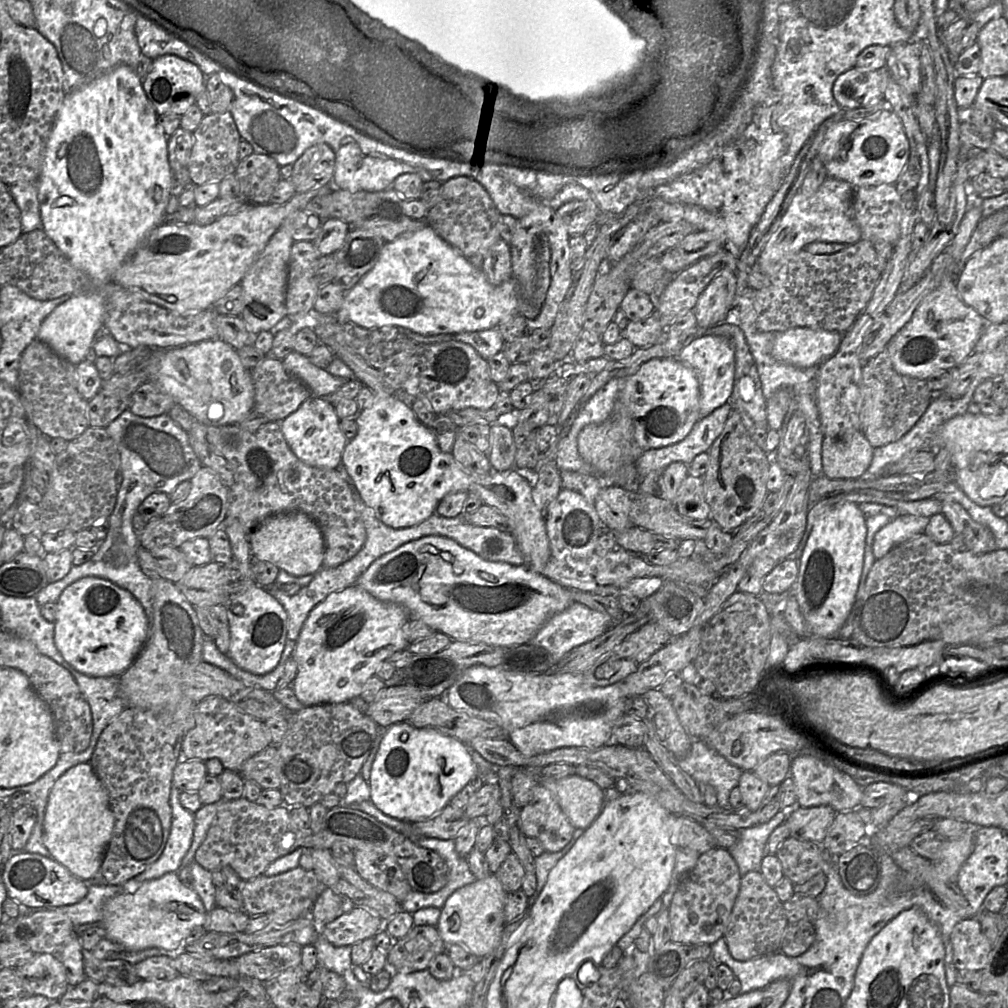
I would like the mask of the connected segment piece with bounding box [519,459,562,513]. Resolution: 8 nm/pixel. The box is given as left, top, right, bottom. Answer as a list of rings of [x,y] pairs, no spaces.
[[[556,459],[549,460],[538,473],[534,473],[533,469],[521,469],[519,474],[532,482],[534,503],[546,513],[546,509],[562,489],[560,470],[557,467]]]

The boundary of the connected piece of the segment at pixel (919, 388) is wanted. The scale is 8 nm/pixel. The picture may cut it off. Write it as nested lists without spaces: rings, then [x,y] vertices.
[[[887,349],[864,363],[862,394],[861,431],[874,448],[904,436],[932,402],[932,391],[928,388],[926,380],[899,374],[893,367]]]

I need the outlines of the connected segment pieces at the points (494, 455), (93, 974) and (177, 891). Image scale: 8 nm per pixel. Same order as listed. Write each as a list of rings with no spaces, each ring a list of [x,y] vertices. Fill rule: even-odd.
[[[500,415],[498,420],[490,426],[487,457],[496,472],[509,472],[516,469],[512,429],[506,425],[506,419]]]
[[[83,949],[84,971],[88,979],[112,986],[130,986],[140,978],[134,966],[122,960],[99,960]]]
[[[177,872],[143,883],[135,892],[123,893],[104,906],[101,925],[104,938],[130,951],[157,948],[161,953],[177,953],[186,936],[198,926],[205,926],[207,912],[192,887],[184,884]]]

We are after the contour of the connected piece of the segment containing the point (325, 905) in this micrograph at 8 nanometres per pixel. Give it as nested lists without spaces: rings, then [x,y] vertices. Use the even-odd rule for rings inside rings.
[[[323,887],[314,902],[310,917],[319,928],[322,928],[353,907],[355,905],[348,897],[334,892],[331,888]]]

